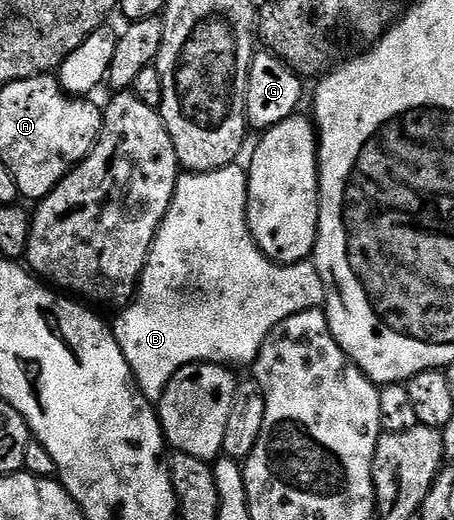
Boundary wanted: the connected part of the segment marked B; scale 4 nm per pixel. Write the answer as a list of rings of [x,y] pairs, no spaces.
[[[231,164],[219,171],[210,173],[182,172],[177,179],[177,186],[173,192],[173,202],[159,227],[159,231],[153,240],[153,246],[149,252],[149,262],[141,273],[141,283],[137,286],[136,294],[132,301],[116,314],[117,322],[112,322],[111,328],[123,355],[127,359],[129,369],[133,372],[133,380],[137,382],[141,394],[149,401],[160,402],[167,383],[179,370],[188,365],[200,365],[208,363],[211,365],[237,365],[252,366],[257,360],[259,351],[271,335],[271,331],[283,319],[291,319],[291,315],[299,315],[308,309],[321,309],[325,303],[325,280],[319,275],[316,264],[312,260],[301,261],[298,265],[276,265],[267,255],[263,255],[261,248],[255,243],[255,239],[249,230],[247,223],[247,195],[249,194],[249,178],[246,170],[240,169],[237,165]]]

